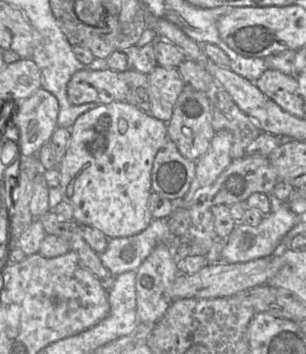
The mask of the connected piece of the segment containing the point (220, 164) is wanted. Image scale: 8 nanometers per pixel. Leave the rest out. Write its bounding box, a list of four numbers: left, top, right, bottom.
[183,130,233,202]

